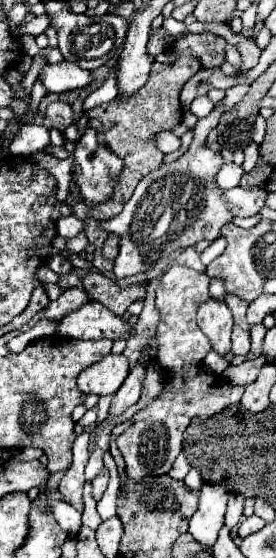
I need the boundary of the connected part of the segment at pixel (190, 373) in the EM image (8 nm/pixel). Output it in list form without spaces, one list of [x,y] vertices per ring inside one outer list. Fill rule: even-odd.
[[[172,265],[158,281],[156,309],[160,313],[160,323],[158,323],[158,329],[156,329],[156,341],[158,341],[156,363],[164,369],[164,387],[160,391],[160,395],[152,401],[152,405],[136,411],[130,427],[116,437],[116,447],[126,461],[126,471],[136,481],[146,477],[146,475],[164,475],[164,473],[170,471],[172,461],[176,459],[176,455],[182,449],[182,433],[194,417],[206,419],[206,417],[222,411],[224,407],[228,407],[232,403],[238,403],[240,397],[242,397],[244,387],[234,387],[234,385],[226,383],[220,375],[210,375],[202,369],[202,359],[212,347],[210,347],[210,341],[206,339],[206,335],[202,335],[202,331],[196,325],[196,309],[202,303],[206,303],[206,299],[210,299],[210,295],[208,295],[208,275],[206,273],[198,273],[198,271],[192,271],[192,269],[182,267],[182,265]]]

